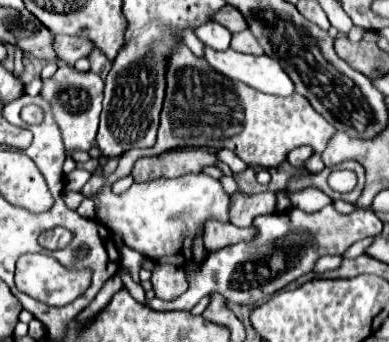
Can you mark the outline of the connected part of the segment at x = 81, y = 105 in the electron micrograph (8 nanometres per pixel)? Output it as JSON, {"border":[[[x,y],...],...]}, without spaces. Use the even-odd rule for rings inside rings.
{"border":[[[61,64],[51,78],[43,80],[41,96],[49,102],[53,118],[59,124],[65,156],[69,158],[75,150],[89,152],[91,146],[95,146],[95,134],[99,126],[99,112],[101,112],[101,100],[103,100],[101,78],[93,72],[79,72],[69,64]]]}

